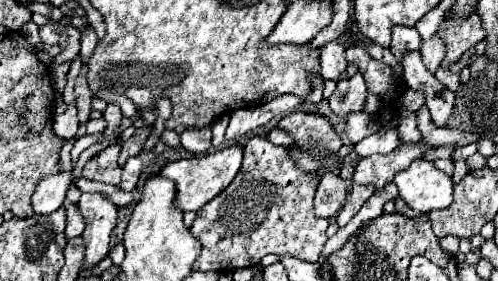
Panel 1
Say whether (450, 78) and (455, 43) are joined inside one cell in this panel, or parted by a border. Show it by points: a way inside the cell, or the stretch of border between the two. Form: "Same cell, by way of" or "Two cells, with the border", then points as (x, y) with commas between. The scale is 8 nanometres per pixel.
Two cells, with the border (441, 66), (444, 69), (449, 69), (453, 64), (456, 64), (458, 61), (460, 61), (464, 54), (466, 54), (466, 52), (474, 49)

